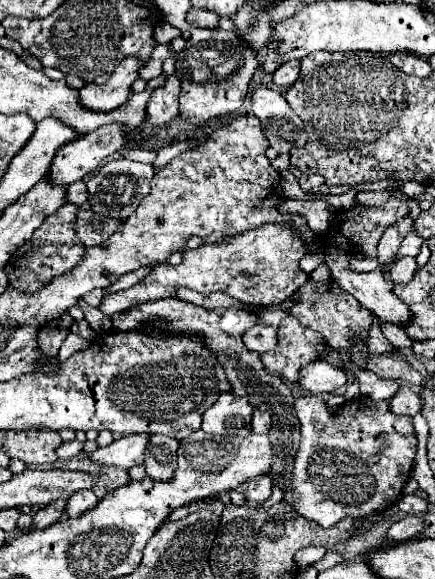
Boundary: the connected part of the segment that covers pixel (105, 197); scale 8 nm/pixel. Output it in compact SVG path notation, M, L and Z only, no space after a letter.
M111 160L105 166L101 166L89 180L87 180L87 202L93 212L99 216L107 216L113 220L127 220L143 200L143 196L149 192L149 182L153 178L153 166L151 164L141 164L141 162L131 162L131 160Z

